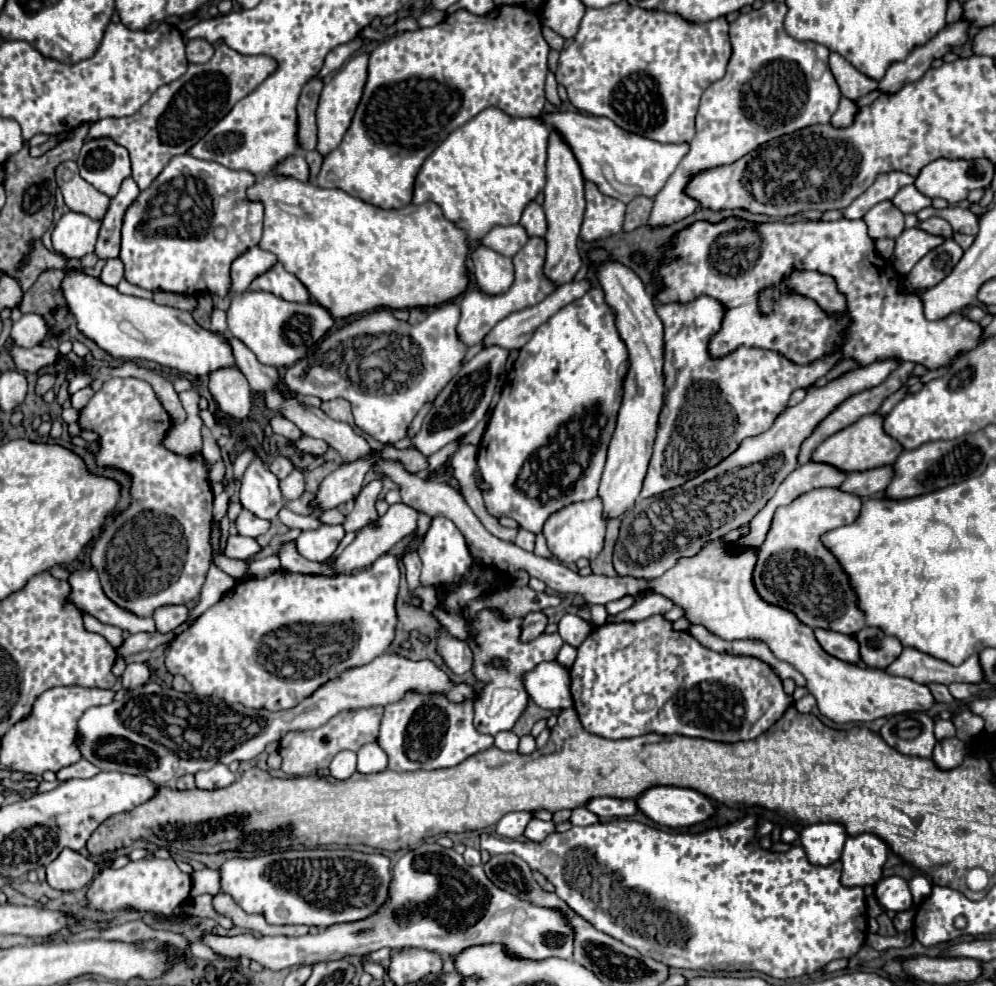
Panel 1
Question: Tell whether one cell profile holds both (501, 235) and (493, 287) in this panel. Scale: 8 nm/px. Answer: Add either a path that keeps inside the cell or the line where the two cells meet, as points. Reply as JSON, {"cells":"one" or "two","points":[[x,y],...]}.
{"cells":"two","points":[[480,244],[492,248],[492,250],[502,254],[502,256],[512,259]]}

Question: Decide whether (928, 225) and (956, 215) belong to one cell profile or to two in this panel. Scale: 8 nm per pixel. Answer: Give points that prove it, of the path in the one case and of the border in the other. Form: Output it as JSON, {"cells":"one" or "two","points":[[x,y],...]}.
{"cells":"two","points":[[919,221],[927,220],[931,217],[943,218],[944,220],[947,220],[950,223],[953,233]]}

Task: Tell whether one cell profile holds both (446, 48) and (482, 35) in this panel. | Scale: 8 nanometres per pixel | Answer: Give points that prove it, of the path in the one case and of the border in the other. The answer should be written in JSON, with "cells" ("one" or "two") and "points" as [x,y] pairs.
{"cells":"one","points":[[464,45]]}

